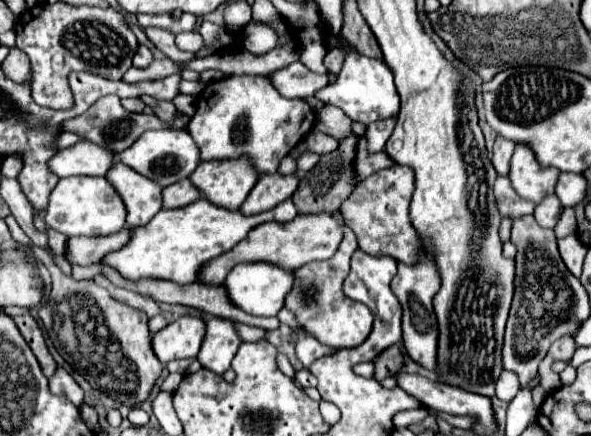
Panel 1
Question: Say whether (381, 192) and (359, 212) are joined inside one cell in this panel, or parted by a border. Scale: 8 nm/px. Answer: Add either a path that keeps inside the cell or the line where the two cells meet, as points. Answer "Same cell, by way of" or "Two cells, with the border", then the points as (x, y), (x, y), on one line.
Same cell, by way of (372, 202)

